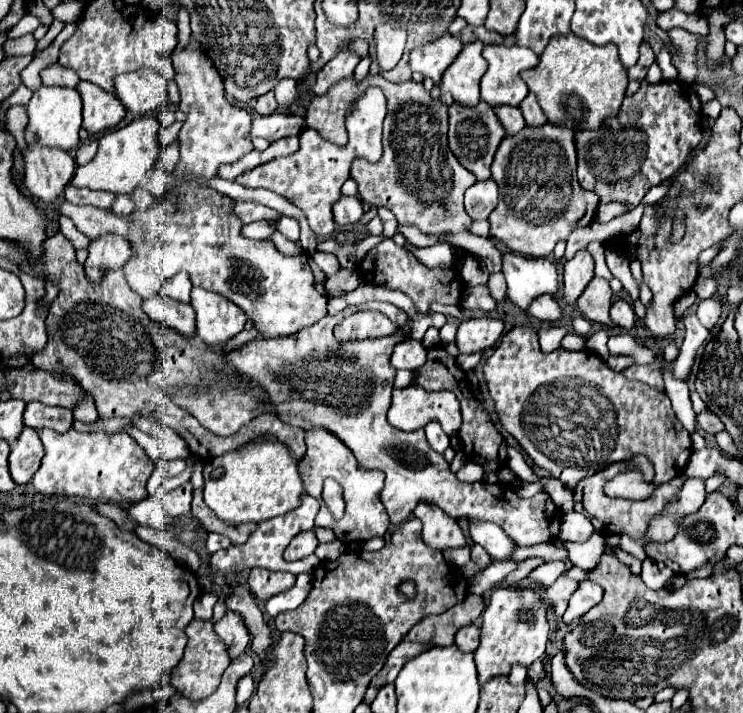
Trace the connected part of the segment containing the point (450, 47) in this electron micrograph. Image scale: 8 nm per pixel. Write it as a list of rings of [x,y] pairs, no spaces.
[[[445,33],[437,41],[427,43],[421,49],[413,49],[409,65],[411,65],[413,71],[419,71],[425,77],[433,79],[435,87],[439,87],[441,75],[457,59],[457,55],[461,53],[461,49],[463,49],[463,43],[457,37]]]

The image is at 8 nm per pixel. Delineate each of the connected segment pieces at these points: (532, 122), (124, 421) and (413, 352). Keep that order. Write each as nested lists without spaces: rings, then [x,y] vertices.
[[[529,93],[529,95],[521,101],[519,109],[523,111],[525,123],[527,123],[529,127],[541,127],[543,123],[547,123],[547,117],[543,115],[543,111],[541,111],[541,107],[539,107],[539,103],[537,103],[537,99],[535,99],[533,93]]]
[[[115,417],[115,419],[99,419],[99,421],[95,421],[95,423],[89,423],[89,425],[85,425],[85,423],[79,423],[79,421],[75,421],[73,423],[73,427],[77,429],[77,431],[103,431],[103,433],[117,433],[117,431],[125,431],[125,427],[127,425],[133,425],[131,423],[131,419],[129,417]]]
[[[405,337],[401,343],[397,343],[397,347],[393,349],[391,355],[391,367],[395,369],[417,369],[425,363],[425,347],[421,341],[413,339],[413,337]]]

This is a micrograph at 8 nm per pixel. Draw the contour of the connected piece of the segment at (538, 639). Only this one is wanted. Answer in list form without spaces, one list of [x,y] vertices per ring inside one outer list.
[[[499,587],[499,589],[493,591],[491,601],[481,615],[483,617],[481,641],[479,641],[479,649],[475,651],[475,665],[477,665],[477,671],[479,671],[479,683],[481,685],[489,683],[489,679],[493,679],[497,675],[509,675],[513,665],[529,667],[535,659],[539,659],[545,653],[547,635],[549,635],[549,623],[547,623],[545,615],[547,615],[547,603],[533,589],[519,591],[515,587]]]

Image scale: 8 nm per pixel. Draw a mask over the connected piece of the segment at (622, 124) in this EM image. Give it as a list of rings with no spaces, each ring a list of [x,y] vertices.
[[[643,81],[635,95],[625,97],[615,119],[605,119],[599,129],[579,131],[575,137],[579,159],[577,175],[581,187],[597,193],[601,203],[627,201],[635,207],[653,185],[659,185],[663,179],[673,177],[683,167],[691,151],[701,143],[701,101],[683,81],[659,81],[655,85]]]

